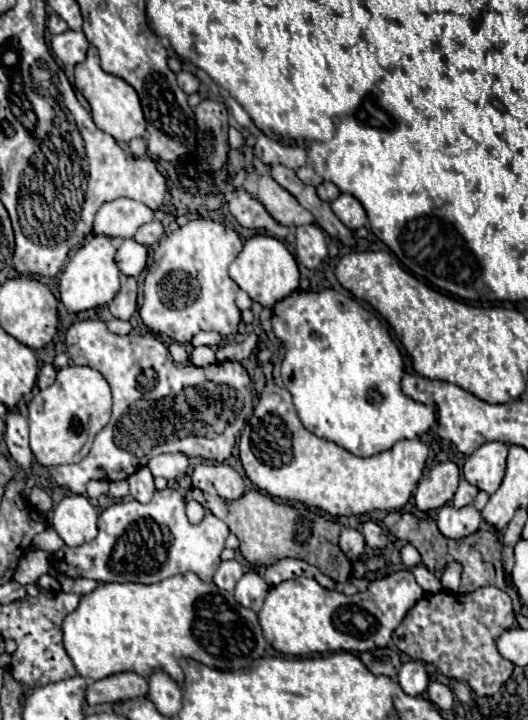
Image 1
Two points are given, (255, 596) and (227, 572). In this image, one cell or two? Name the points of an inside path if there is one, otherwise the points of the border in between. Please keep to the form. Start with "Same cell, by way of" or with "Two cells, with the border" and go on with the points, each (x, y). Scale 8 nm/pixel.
Two cells, with the border (234, 593), (234, 589), (237, 585), (237, 582), (244, 576), (246, 570)

